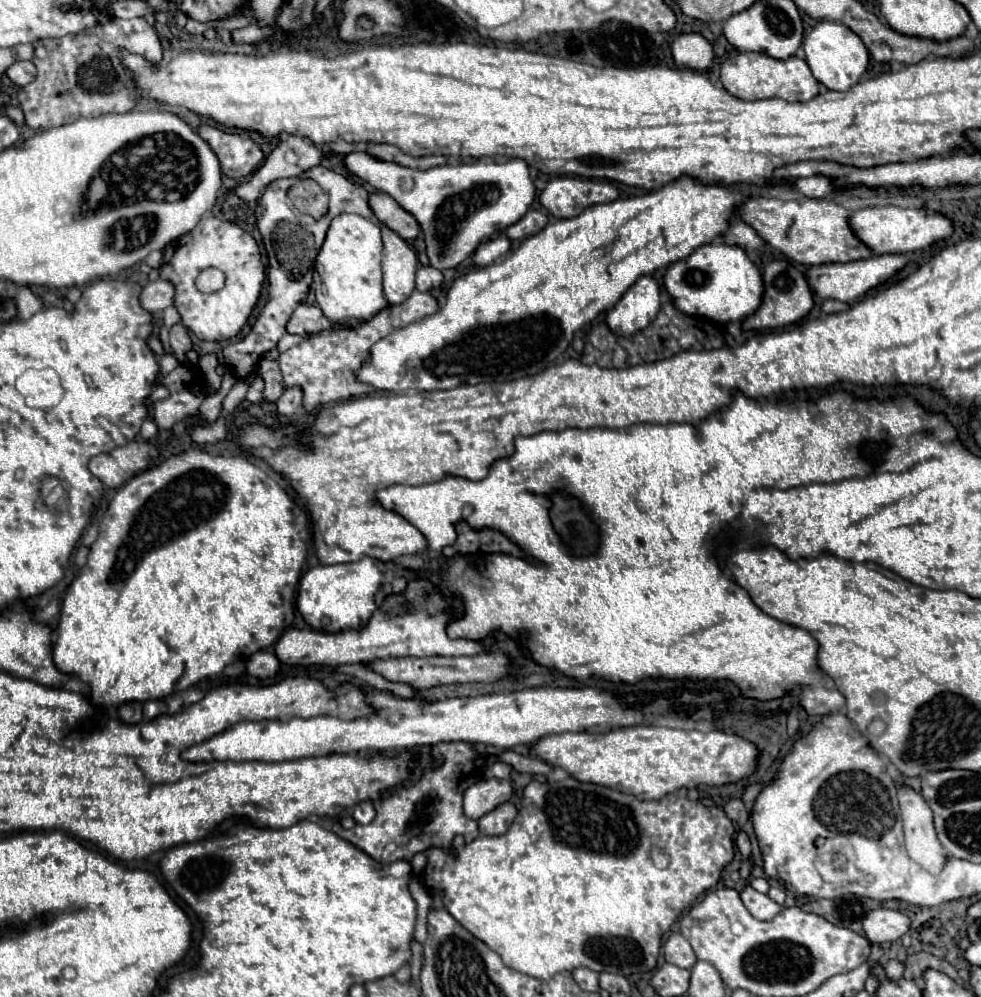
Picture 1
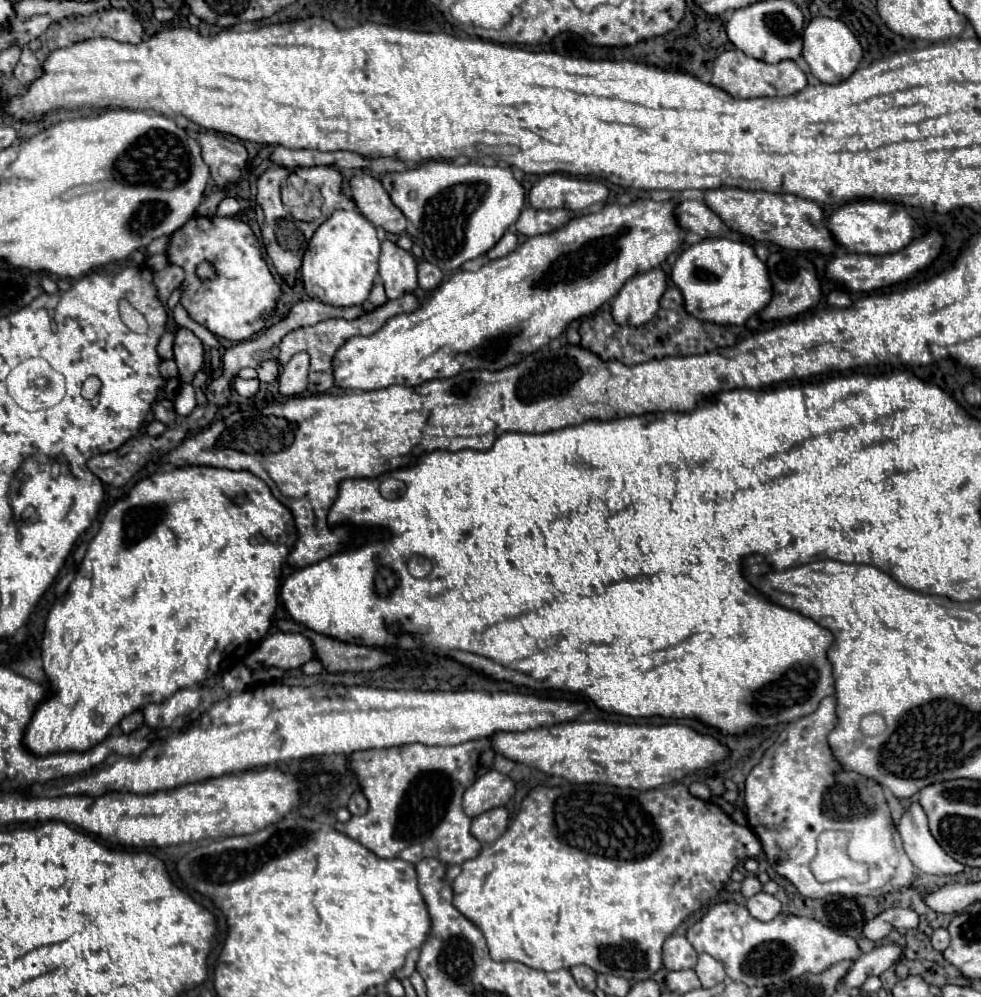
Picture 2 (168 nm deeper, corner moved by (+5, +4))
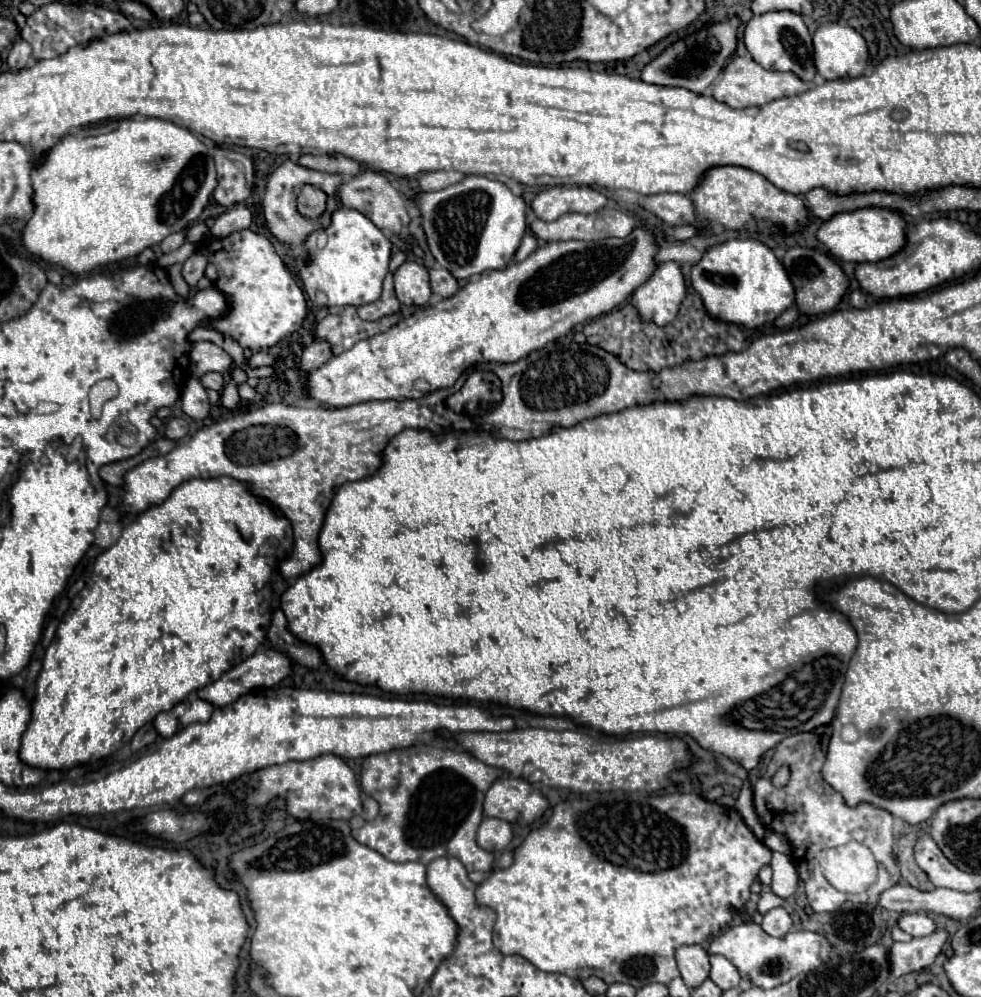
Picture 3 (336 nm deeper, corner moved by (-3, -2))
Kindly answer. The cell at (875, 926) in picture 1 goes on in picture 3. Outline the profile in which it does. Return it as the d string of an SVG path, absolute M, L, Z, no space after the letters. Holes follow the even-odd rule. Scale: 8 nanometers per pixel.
M904 913L898 919L898 927L912 937L926 937L936 929L934 921L926 913Z

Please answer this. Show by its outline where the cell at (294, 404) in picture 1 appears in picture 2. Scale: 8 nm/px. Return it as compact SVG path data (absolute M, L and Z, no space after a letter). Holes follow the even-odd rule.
M296 353L286 365L282 375L278 377L280 381L280 393L286 397L302 395L308 385L308 365L310 365L310 355L308 353Z

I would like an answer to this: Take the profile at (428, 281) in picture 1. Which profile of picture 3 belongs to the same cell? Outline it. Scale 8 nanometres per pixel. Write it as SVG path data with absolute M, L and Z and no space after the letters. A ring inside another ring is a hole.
M430 269L430 283L432 293L440 297L450 297L454 291L458 291L458 281L446 269Z

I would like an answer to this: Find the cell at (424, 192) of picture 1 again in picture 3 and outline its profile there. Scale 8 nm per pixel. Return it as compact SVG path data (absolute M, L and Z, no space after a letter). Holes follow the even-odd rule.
M466 175L464 181L440 191L420 191L412 201L420 211L430 253L456 279L506 267L526 231L524 199L482 175Z

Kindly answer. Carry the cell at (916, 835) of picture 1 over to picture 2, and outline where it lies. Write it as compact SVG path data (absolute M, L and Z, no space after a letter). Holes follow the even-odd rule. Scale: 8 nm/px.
M912 803L900 823L898 833L908 853L910 861L920 873L926 875L958 875L964 871L964 865L954 861L932 837L926 821L926 813L920 803Z

